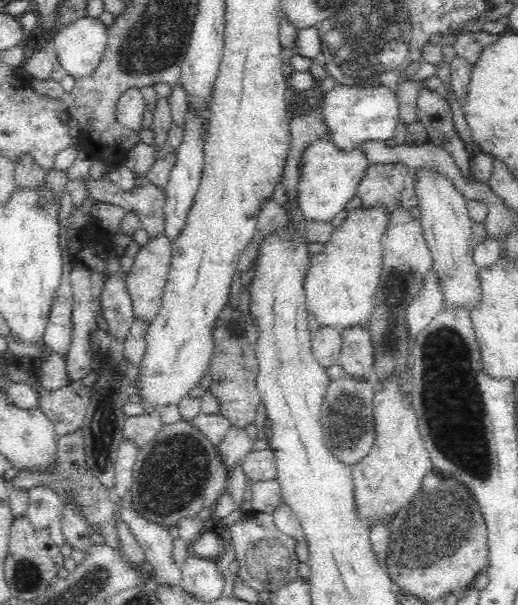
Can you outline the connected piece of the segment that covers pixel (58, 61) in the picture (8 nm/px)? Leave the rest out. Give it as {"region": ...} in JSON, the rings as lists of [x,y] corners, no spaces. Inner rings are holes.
{"region":[[[81,18],[73,25],[58,28],[52,44],[55,50],[55,68],[75,80],[90,76],[101,63],[107,42],[107,28],[99,18]]]}

